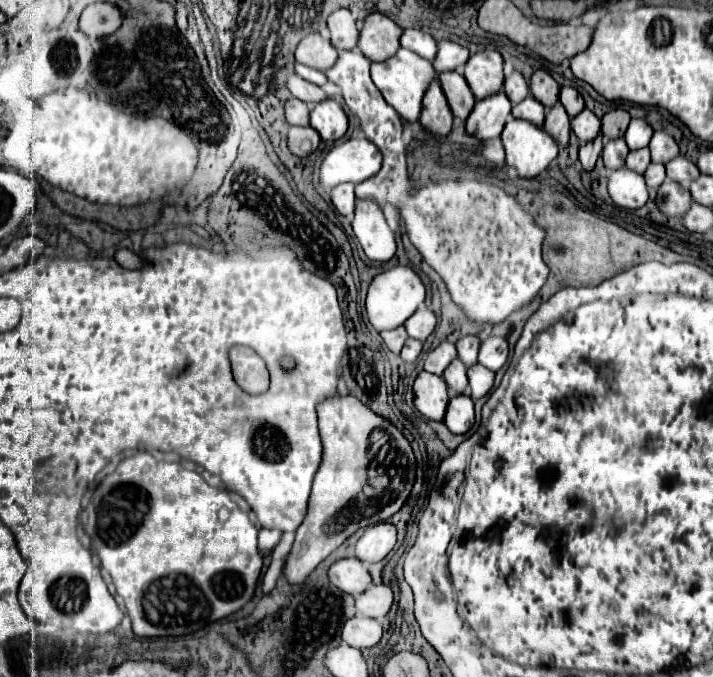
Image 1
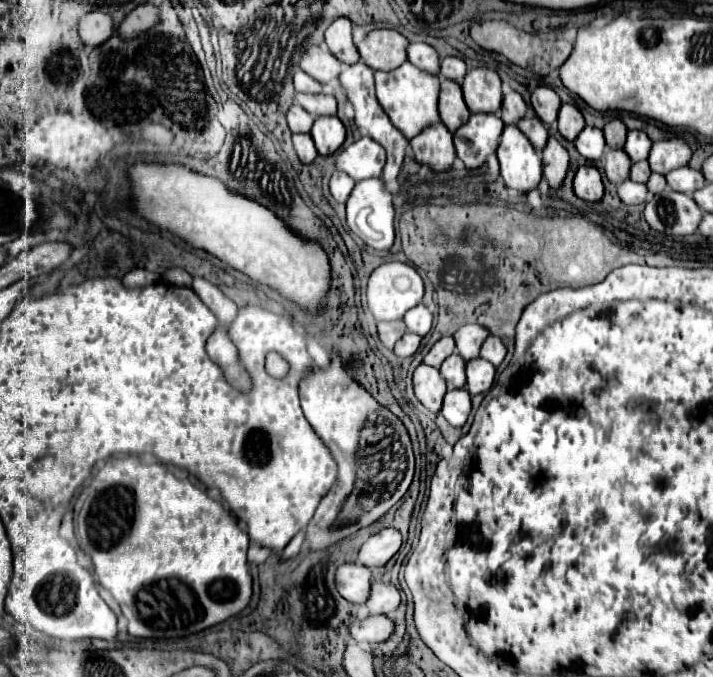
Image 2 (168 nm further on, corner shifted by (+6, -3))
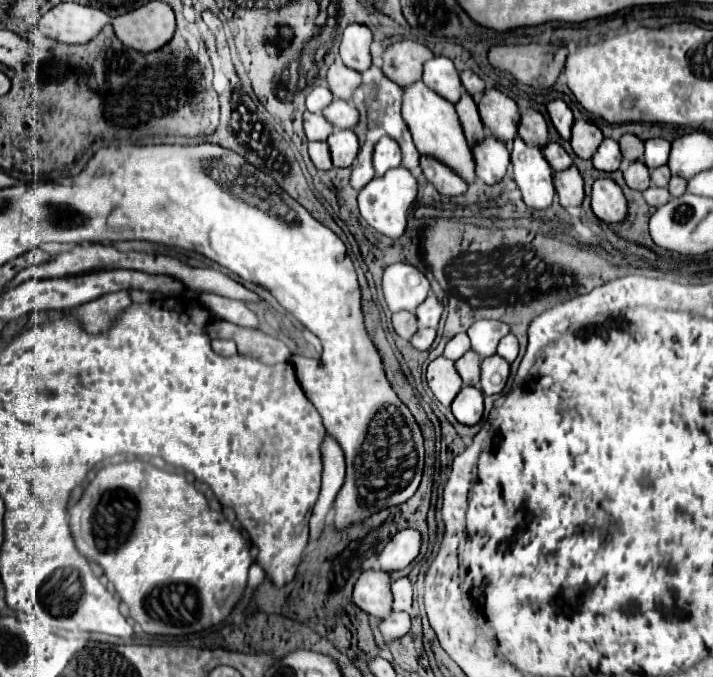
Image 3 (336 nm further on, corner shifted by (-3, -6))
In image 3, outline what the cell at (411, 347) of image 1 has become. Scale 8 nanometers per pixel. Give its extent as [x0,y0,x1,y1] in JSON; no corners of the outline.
[410,328,436,350]

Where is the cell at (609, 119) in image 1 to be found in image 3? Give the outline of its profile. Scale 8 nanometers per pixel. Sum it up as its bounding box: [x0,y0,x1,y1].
[620,134,644,162]

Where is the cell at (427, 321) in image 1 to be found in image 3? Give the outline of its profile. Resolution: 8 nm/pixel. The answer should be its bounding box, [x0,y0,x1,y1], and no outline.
[416,294,442,328]

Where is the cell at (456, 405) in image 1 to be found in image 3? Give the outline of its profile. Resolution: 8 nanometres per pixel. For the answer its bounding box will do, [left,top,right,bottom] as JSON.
[452,386,484,426]

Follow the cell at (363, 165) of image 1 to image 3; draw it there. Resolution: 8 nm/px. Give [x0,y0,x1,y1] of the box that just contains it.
[374,136,400,176]

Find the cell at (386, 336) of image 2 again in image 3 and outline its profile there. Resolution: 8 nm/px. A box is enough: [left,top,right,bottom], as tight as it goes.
[392,310,418,340]

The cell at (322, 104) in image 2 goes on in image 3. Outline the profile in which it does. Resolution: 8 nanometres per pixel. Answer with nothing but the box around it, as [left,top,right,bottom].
[324,98,360,130]

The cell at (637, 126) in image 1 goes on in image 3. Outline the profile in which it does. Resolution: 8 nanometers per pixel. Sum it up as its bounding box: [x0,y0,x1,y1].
[644,138,670,170]

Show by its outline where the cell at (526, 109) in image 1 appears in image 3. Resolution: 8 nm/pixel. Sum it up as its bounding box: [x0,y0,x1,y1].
[544,142,574,172]

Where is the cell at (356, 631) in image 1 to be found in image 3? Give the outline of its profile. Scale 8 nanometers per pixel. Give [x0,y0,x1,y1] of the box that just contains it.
[380,612,410,640]

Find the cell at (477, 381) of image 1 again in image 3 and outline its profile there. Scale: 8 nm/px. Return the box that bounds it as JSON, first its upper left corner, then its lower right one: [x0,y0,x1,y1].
[480,354,510,394]

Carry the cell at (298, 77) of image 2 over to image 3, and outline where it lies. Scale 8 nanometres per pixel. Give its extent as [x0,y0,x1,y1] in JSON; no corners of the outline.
[306,86,334,114]

